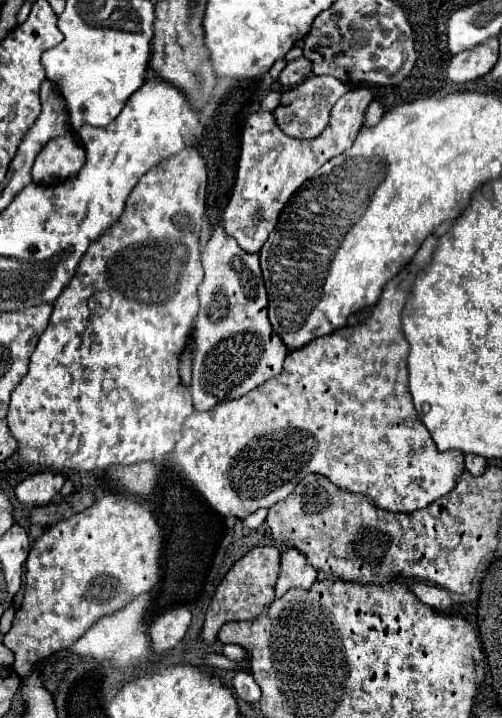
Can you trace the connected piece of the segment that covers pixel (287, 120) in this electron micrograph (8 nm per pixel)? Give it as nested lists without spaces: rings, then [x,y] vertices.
[[[312,75],[306,81],[302,81],[300,85],[296,85],[294,89],[284,91],[282,95],[282,103],[274,109],[274,117],[276,123],[280,125],[280,129],[286,135],[298,137],[298,139],[310,139],[322,133],[322,129],[328,125],[330,121],[330,109],[334,107],[334,103],[348,91],[348,85],[336,77],[330,75]]]

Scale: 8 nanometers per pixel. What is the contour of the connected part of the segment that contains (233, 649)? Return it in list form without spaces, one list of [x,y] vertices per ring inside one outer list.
[[[225,644],[223,647],[223,654],[231,661],[242,661],[246,657],[246,651],[236,644]]]

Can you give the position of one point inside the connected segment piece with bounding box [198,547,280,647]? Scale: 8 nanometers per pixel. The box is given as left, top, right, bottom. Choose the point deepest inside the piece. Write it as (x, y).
(248, 587)

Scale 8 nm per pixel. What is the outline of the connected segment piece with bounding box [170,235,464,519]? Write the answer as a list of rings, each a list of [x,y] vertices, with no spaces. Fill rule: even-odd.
[[[426,237],[412,261],[388,281],[366,323],[348,325],[332,335],[314,339],[302,349],[290,351],[282,373],[262,387],[238,399],[218,403],[210,411],[192,413],[184,423],[182,439],[170,455],[170,469],[198,491],[216,513],[238,519],[248,517],[260,507],[270,509],[284,501],[308,473],[322,473],[334,485],[352,493],[362,493],[370,497],[374,505],[394,513],[428,507],[432,501],[446,495],[464,471],[462,453],[438,451],[430,431],[416,419],[412,395],[408,395],[408,341],[400,327],[408,291],[412,291],[416,275],[430,263],[436,243],[438,237]]]

